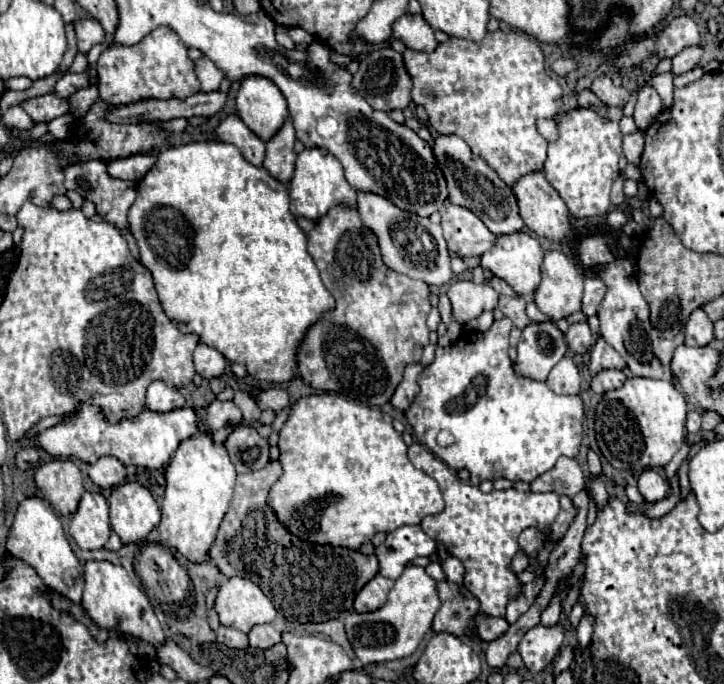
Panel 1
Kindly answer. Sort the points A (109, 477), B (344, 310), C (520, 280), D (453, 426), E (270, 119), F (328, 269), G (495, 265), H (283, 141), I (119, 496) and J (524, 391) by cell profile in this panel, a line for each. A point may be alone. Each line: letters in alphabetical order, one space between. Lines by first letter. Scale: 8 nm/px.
A
B F
C G
D J
E
H
I

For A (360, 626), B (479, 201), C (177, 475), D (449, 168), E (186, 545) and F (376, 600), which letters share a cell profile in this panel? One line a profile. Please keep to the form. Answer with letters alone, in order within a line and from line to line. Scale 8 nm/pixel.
A
B D
C E
F

